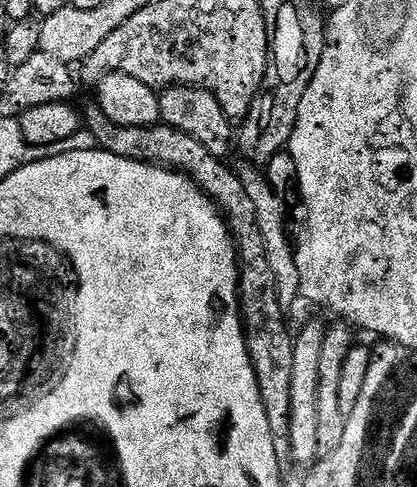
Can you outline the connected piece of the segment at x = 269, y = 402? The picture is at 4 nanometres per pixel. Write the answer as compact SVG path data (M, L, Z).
M90 105L83 111L83 123L95 135L98 148L102 151L110 151L113 155L118 155L124 159L134 159L140 163L152 163L162 167L168 167L174 171L188 175L210 199L213 204L221 210L225 216L226 223L229 224L229 231L233 234L233 241L237 244L237 266L239 268L239 298L241 301L241 318L245 329L245 340L247 349L251 357L251 365L255 369L255 377L259 385L259 393L263 397L263 409L267 409L269 414L269 424L271 433L275 441L275 449L278 456L289 455L289 414L291 413L291 368L295 362L295 349L293 341L294 332L289 332L289 327L285 324L286 308L282 307L279 301L279 289L275 285L275 273L271 273L271 264L267 261L267 249L263 249L263 233L259 233L259 221L255 221L255 204L252 203L247 189L243 189L243 181L236 170L232 171L228 167L225 159L215 157L195 137L183 133L174 127L164 125L154 125L152 127L124 127L115 125L107 113L96 105Z

